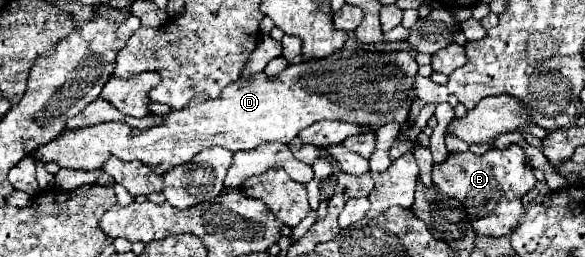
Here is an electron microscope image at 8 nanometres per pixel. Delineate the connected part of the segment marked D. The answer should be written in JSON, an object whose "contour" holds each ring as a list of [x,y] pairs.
{"contour":[[[351,52],[351,54],[331,54],[321,60],[305,60],[297,64],[289,64],[281,74],[269,78],[265,74],[255,74],[253,80],[247,82],[235,82],[227,86],[219,98],[205,100],[195,98],[189,102],[189,106],[181,112],[171,110],[165,116],[165,122],[153,128],[147,128],[143,132],[129,128],[121,122],[105,122],[91,128],[81,130],[65,130],[61,132],[53,142],[43,144],[35,150],[33,158],[41,162],[55,162],[61,168],[75,168],[75,170],[97,170],[103,166],[103,162],[109,158],[109,154],[115,154],[121,160],[139,160],[145,166],[153,168],[159,174],[169,172],[173,166],[179,166],[183,162],[189,162],[197,152],[201,152],[205,146],[223,146],[231,152],[237,150],[253,150],[263,142],[281,142],[289,144],[299,130],[321,122],[321,120],[337,120],[337,122],[351,122],[359,126],[371,126],[373,130],[379,128],[385,122],[397,122],[405,124],[407,116],[411,112],[411,104],[417,100],[415,96],[415,76],[417,76],[417,62],[407,52]]]}

